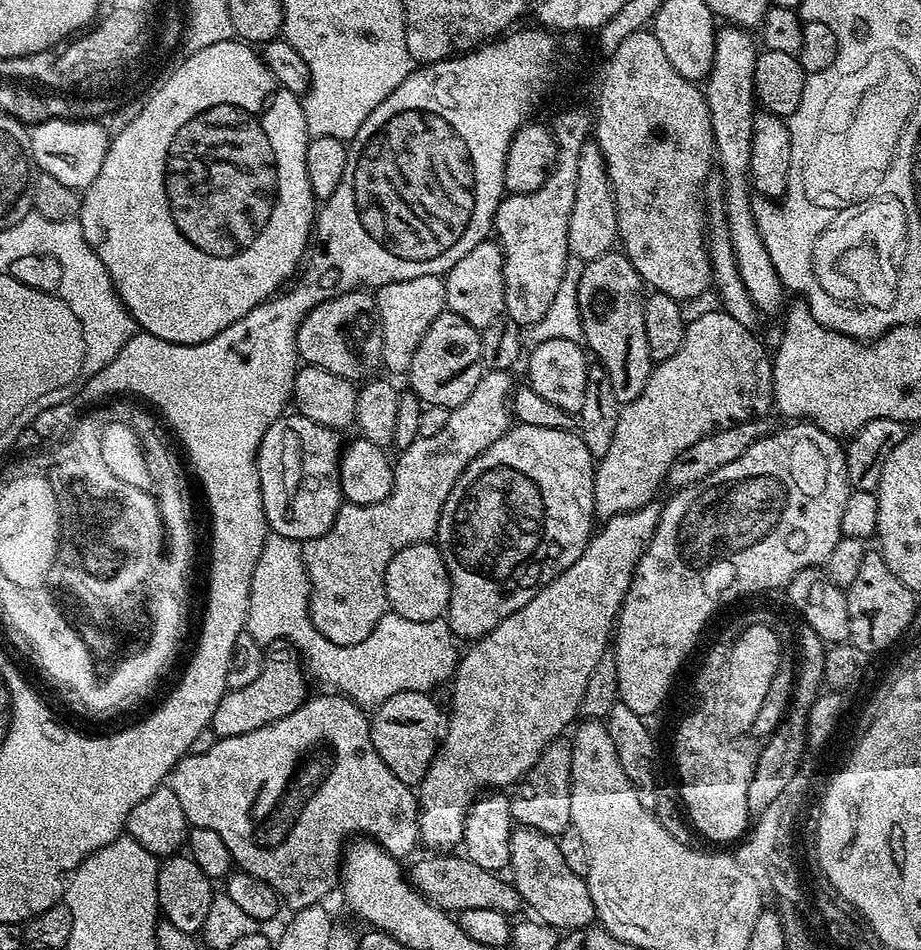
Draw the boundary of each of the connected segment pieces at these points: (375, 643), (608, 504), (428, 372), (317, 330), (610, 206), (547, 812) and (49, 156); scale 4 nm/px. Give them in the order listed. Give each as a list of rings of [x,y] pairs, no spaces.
[[[269,534],[262,546],[262,554],[258,558],[258,566],[254,570],[252,589],[250,590],[250,606],[248,607],[248,623],[246,630],[261,645],[267,646],[273,640],[286,640],[300,654],[301,661],[321,680],[329,684],[329,689],[343,694],[365,710],[375,709],[377,704],[386,702],[399,692],[414,690],[431,693],[435,684],[451,681],[458,663],[457,641],[447,619],[430,622],[410,622],[410,618],[402,618],[394,611],[387,611],[378,622],[374,638],[354,646],[338,646],[330,642],[312,624],[308,613],[308,572],[304,569],[304,553],[299,540],[291,540],[285,536]]]
[[[717,308],[717,310],[710,310],[702,313],[692,319],[685,325],[682,346],[678,353],[672,355],[670,358],[659,361],[652,370],[647,384],[642,390],[642,394],[638,394],[638,398],[634,398],[631,402],[623,405],[620,409],[620,417],[618,418],[618,426],[614,430],[614,442],[610,442],[610,450],[606,450],[604,456],[599,457],[596,464],[596,477],[594,478],[594,506],[596,507],[596,516],[600,518],[607,518],[609,516],[626,516],[629,512],[636,512],[642,506],[653,503],[656,491],[659,490],[660,484],[665,483],[670,462],[674,462],[674,458],[678,458],[678,454],[682,454],[682,450],[686,450],[686,446],[694,446],[694,442],[698,442],[698,438],[708,436],[711,432],[722,428],[729,428],[732,424],[740,424],[744,420],[754,420],[757,418],[767,417],[774,408],[774,401],[772,399],[773,390],[773,374],[771,355],[766,352],[763,344],[754,336],[756,335],[751,329],[742,326],[736,318],[729,312]]]
[[[451,310],[441,312],[434,322],[430,322],[430,330],[422,334],[422,342],[418,342],[418,350],[414,350],[414,362],[410,362],[406,379],[409,380],[410,390],[418,397],[421,405],[446,406],[449,410],[462,406],[466,398],[470,398],[470,393],[474,391],[474,386],[478,386],[481,376],[486,369],[481,364],[482,346],[480,345],[480,333],[466,318],[454,314]]]
[[[367,291],[344,292],[340,296],[330,298],[318,306],[314,306],[304,316],[304,320],[294,333],[294,347],[299,359],[304,364],[322,366],[322,370],[330,370],[330,374],[338,374],[342,378],[356,382],[363,374],[360,356],[352,349],[348,341],[348,331],[359,320],[373,319],[376,310],[375,299]]]
[[[587,142],[578,154],[578,190],[574,190],[574,210],[570,210],[568,251],[580,262],[598,258],[617,247],[618,214],[604,156],[594,142]]]
[[[567,739],[551,740],[542,750],[538,762],[515,785],[511,793],[512,819],[517,825],[533,828],[547,836],[560,837],[572,823],[570,790],[572,789],[572,745]]]
[[[47,120],[41,124],[31,125],[26,141],[30,160],[39,171],[50,174],[50,178],[58,178],[58,182],[77,190],[83,190],[91,186],[98,170],[102,168],[102,162],[108,153],[110,143],[109,133],[104,133],[103,123],[96,120]]]

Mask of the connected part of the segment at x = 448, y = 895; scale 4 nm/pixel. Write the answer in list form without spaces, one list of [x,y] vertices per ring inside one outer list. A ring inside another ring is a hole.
[[[463,854],[428,855],[432,856],[422,857],[413,866],[412,872],[410,868],[410,883],[440,911],[459,914],[466,910],[498,910],[512,918],[515,917],[515,912],[522,908],[522,901],[515,886],[503,875],[482,870],[482,866],[470,862]]]

